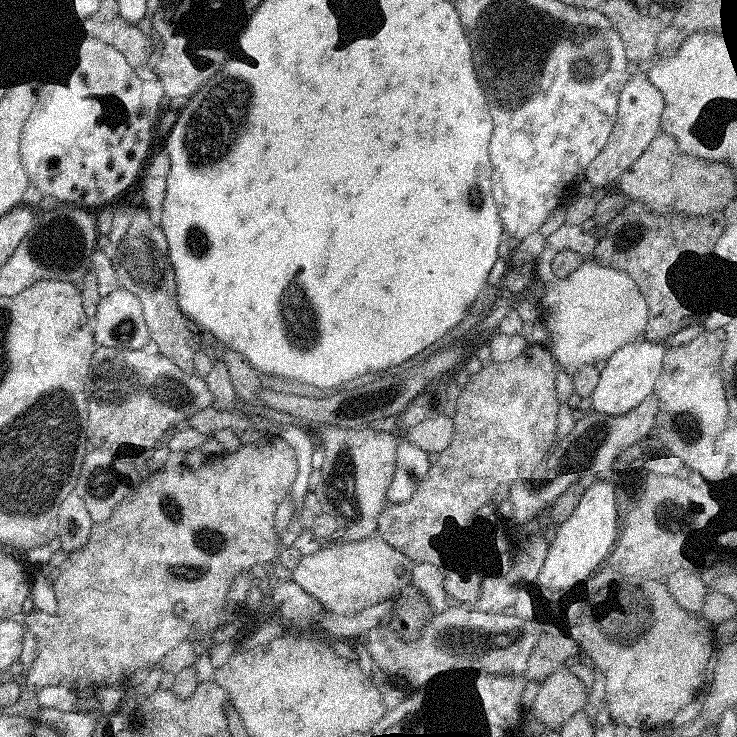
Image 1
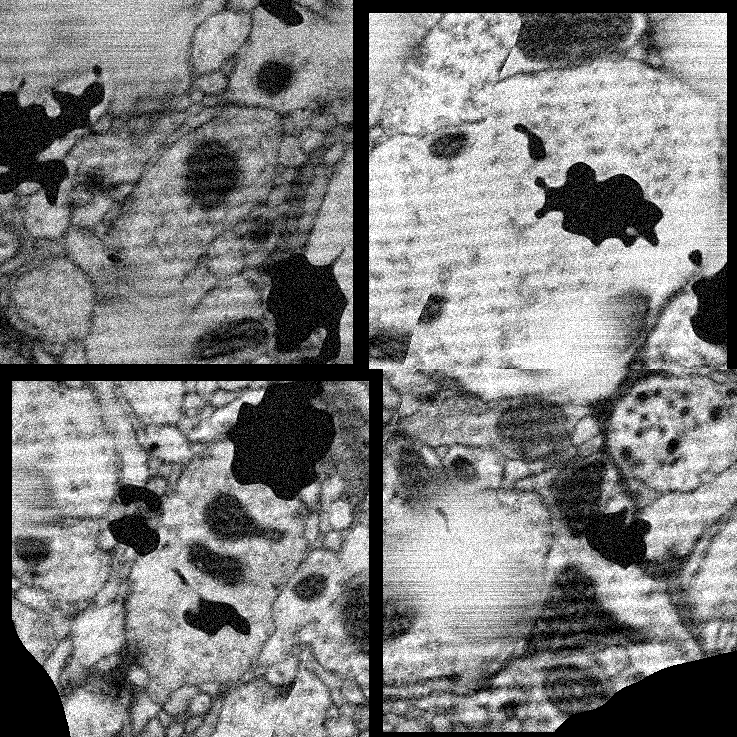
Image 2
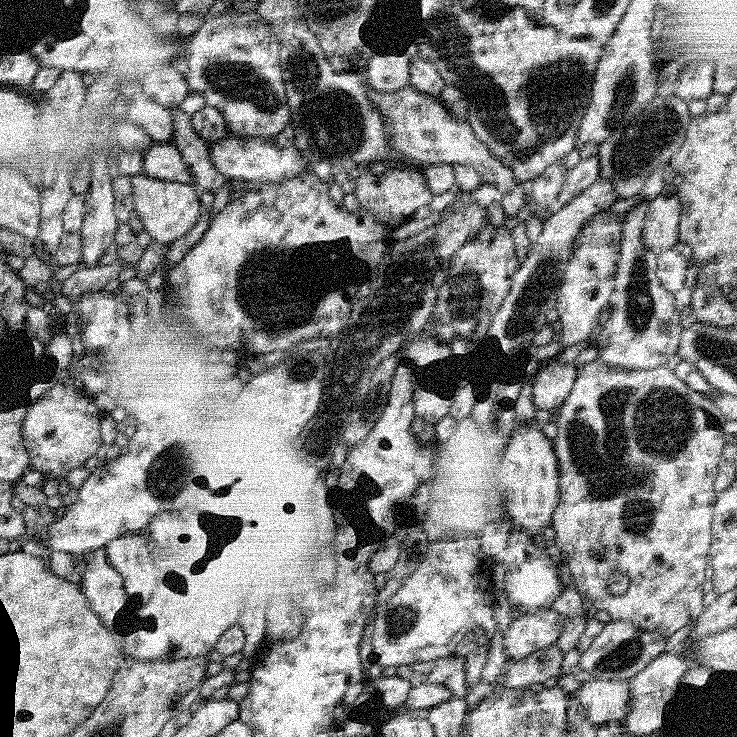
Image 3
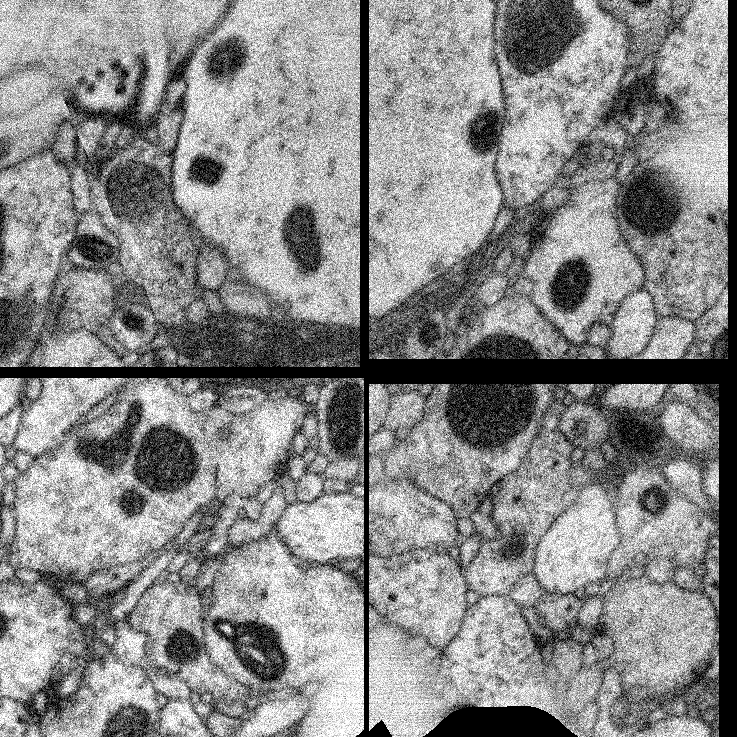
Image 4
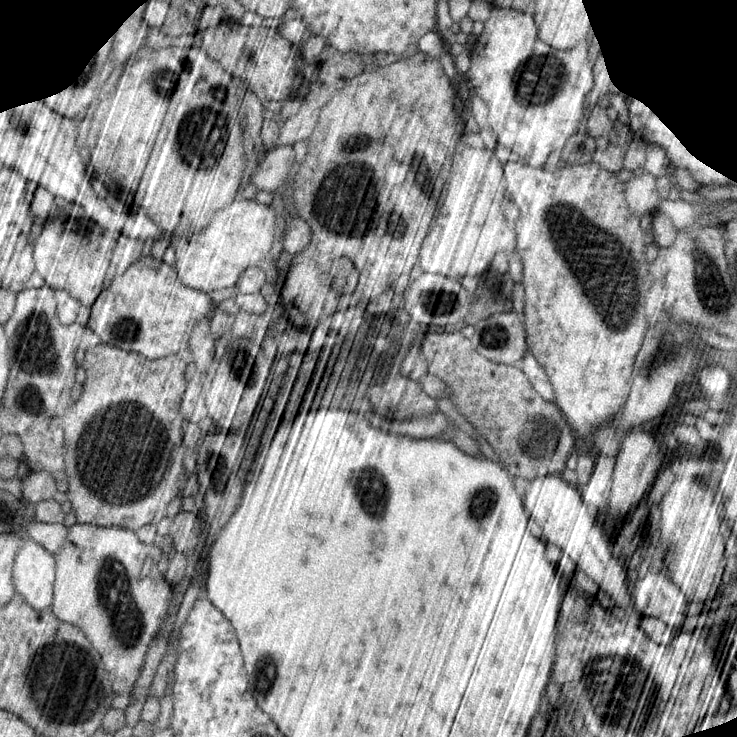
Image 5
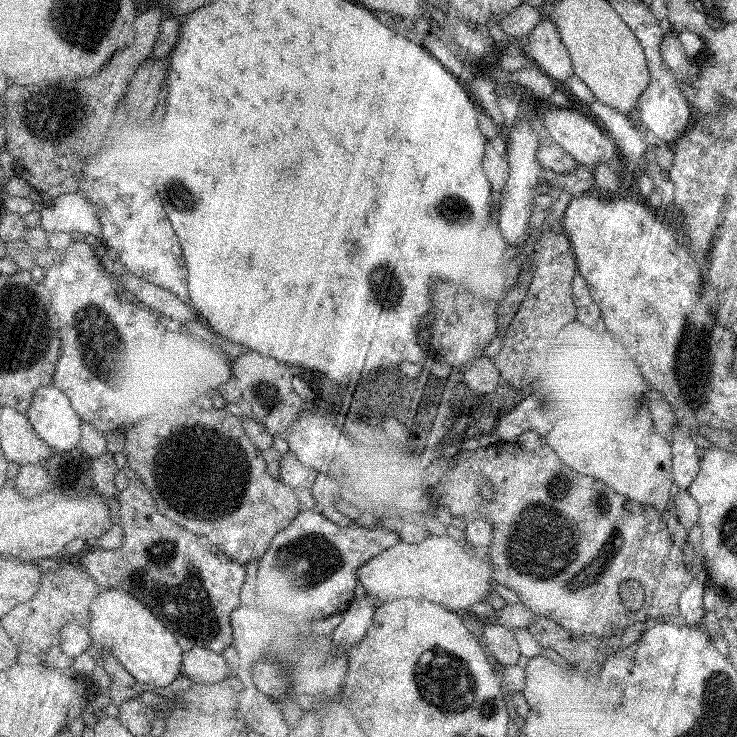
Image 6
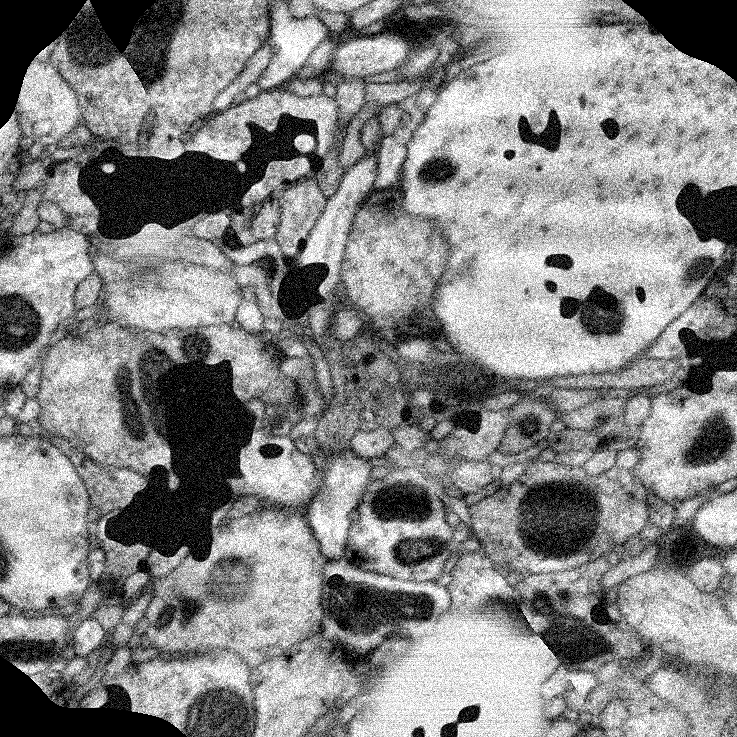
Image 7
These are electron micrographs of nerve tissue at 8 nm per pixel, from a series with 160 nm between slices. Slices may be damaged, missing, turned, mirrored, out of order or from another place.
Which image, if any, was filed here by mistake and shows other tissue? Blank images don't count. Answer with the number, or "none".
3

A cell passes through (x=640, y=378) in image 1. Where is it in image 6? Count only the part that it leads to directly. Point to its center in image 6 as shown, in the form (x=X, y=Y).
(x=53, y=414)

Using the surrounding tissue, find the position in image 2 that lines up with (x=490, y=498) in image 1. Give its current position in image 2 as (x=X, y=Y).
(x=140, y=185)

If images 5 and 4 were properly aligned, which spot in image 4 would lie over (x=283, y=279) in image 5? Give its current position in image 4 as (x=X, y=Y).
(x=277, y=462)

